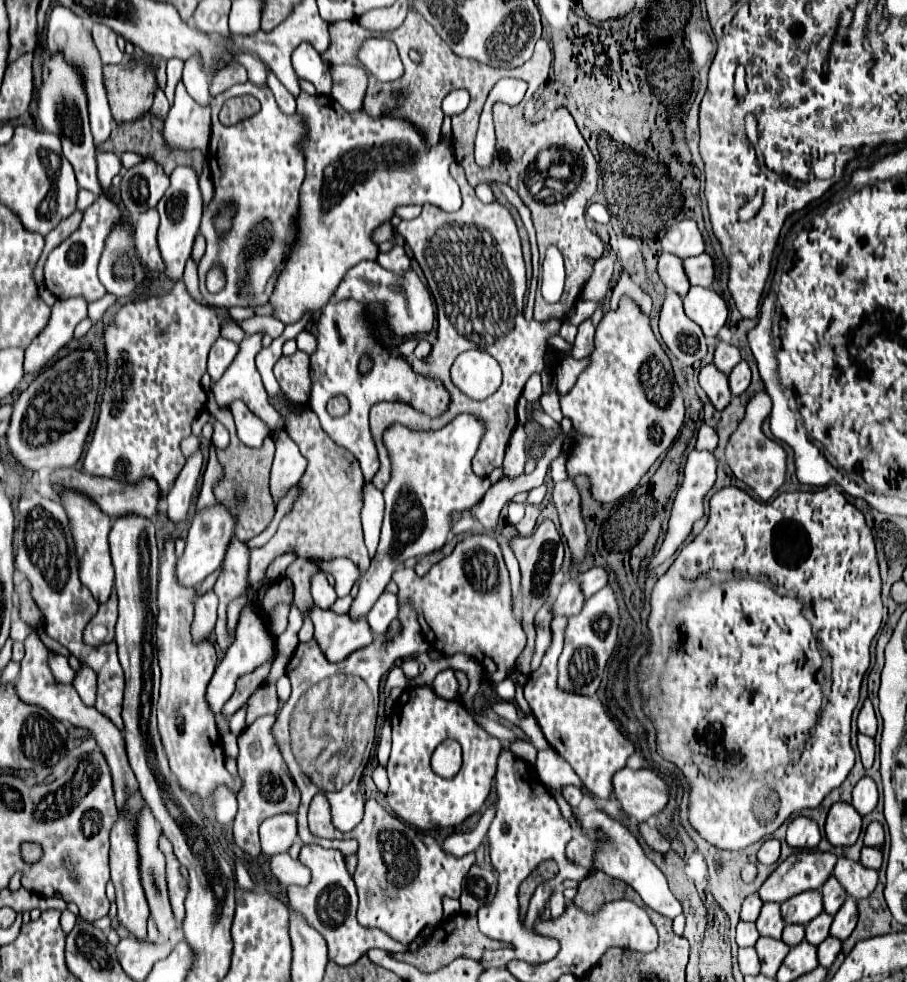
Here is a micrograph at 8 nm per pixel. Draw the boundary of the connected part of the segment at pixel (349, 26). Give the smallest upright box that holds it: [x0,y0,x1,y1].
[321,22,375,66]

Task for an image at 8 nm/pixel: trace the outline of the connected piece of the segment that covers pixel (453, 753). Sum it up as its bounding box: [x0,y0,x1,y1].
[431,740,461,778]

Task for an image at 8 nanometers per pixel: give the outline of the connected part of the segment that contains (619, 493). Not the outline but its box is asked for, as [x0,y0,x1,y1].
[559,298,685,502]

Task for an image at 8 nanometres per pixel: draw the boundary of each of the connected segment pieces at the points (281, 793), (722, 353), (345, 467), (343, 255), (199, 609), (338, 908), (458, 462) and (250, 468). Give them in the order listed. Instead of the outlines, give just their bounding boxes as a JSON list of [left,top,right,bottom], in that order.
[[233,716,299,860],[713,342,741,374],[249,400,369,586],[269,92,461,324],[191,590,217,644],[287,846,408,966],[349,414,489,618],[207,392,275,542]]

